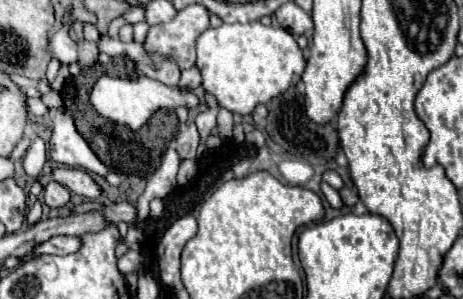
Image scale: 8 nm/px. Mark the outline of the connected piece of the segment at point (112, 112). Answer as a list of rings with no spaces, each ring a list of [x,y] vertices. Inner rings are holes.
[[[103,74],[91,92],[91,104],[93,108],[107,120],[119,124],[119,126],[127,126],[131,130],[139,130],[159,108],[177,108],[177,106],[187,106],[187,108],[197,108],[199,100],[195,94],[191,92],[183,92],[179,88],[171,88],[161,84],[159,80],[147,78],[143,74],[139,74],[137,78],[113,78]]]

